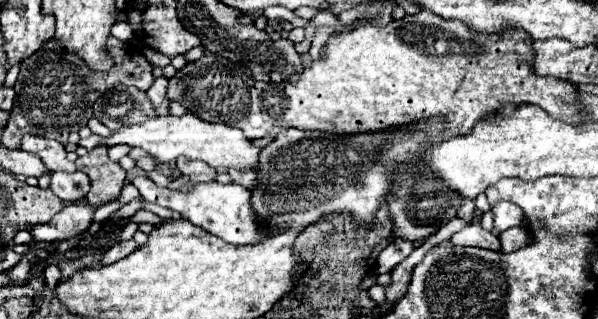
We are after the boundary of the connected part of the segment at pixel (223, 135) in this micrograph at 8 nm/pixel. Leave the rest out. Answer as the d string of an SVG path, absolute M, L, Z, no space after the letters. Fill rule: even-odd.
M194 114L148 118L142 124L124 126L120 132L114 132L110 138L102 138L96 134L86 138L88 150L96 148L98 144L138 146L162 162L176 162L178 156L186 156L190 160L202 160L214 168L258 168L258 156L260 156L260 148L254 146L252 140L246 138L238 128L226 124L210 124Z

